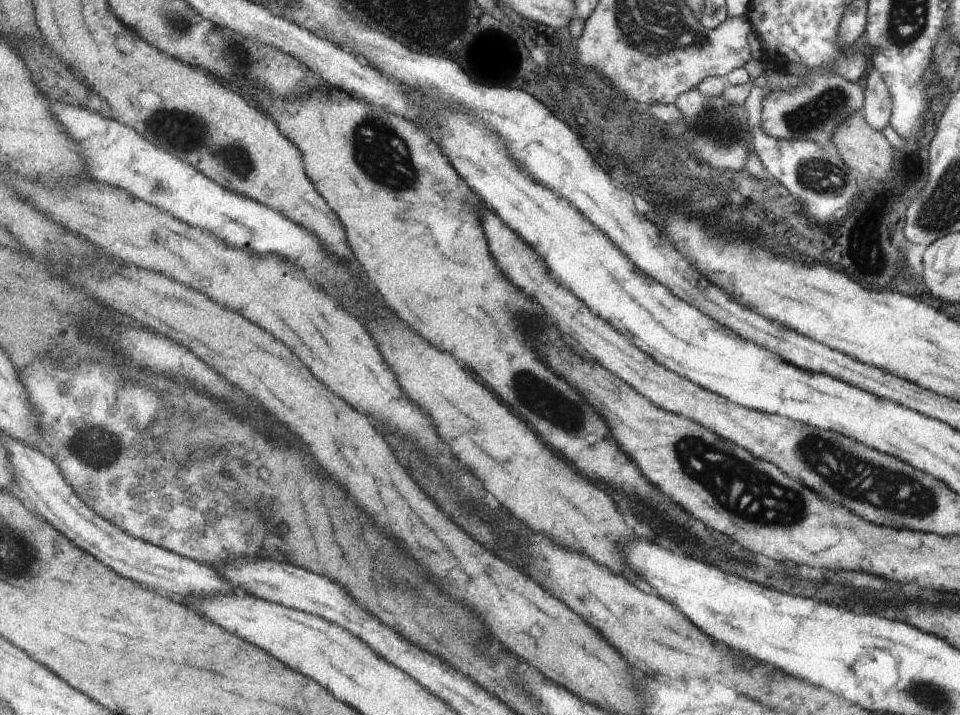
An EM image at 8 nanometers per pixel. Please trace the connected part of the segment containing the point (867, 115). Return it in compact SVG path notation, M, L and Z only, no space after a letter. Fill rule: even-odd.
M874 68L866 75L864 98L861 113L874 130L881 132L889 124L893 102L882 75Z

